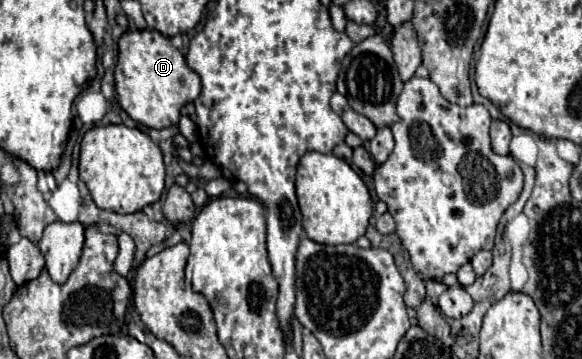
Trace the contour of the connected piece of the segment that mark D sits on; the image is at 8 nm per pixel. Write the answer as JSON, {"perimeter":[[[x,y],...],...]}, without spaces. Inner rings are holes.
{"perimeter":[[[136,30],[122,34],[118,42],[118,64],[114,70],[118,102],[122,110],[142,126],[170,128],[178,126],[180,110],[186,102],[200,96],[200,76],[192,72],[168,36],[156,30]]]}

